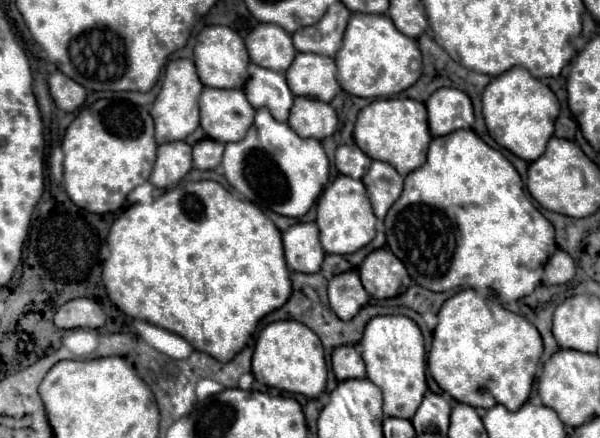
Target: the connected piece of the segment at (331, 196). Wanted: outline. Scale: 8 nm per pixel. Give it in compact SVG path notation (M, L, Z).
M339 176L329 184L317 202L317 226L321 232L321 244L327 254L353 254L375 236L375 214L367 200L361 180Z

